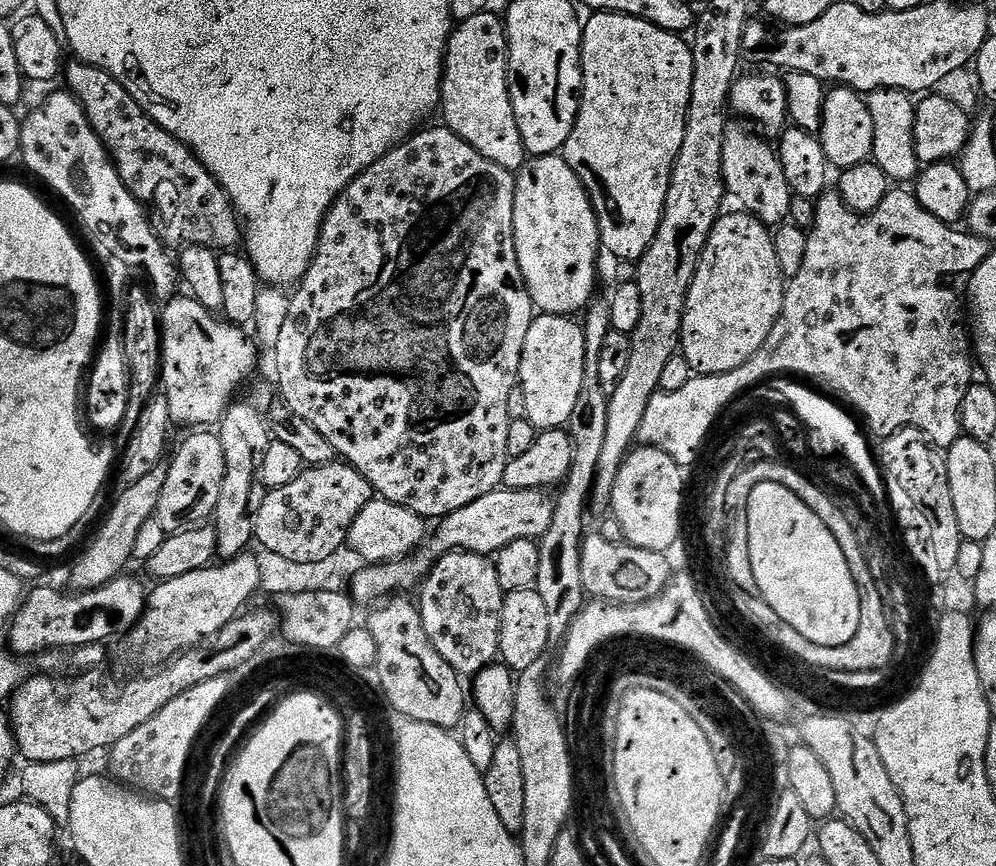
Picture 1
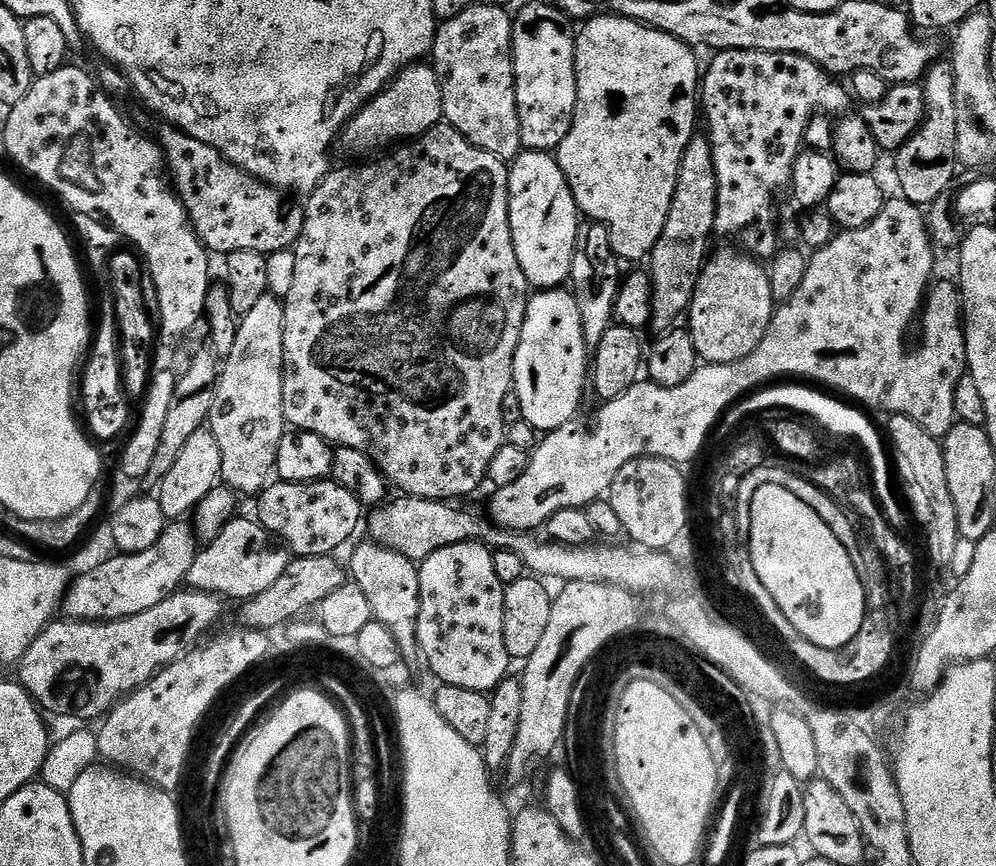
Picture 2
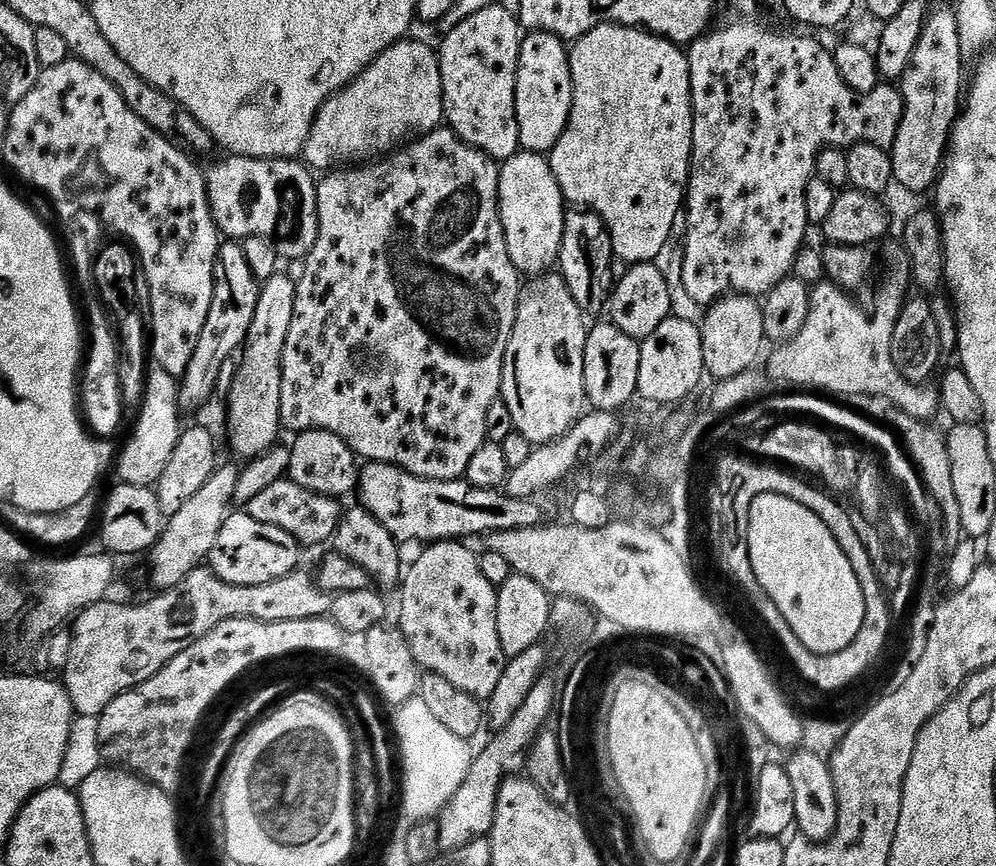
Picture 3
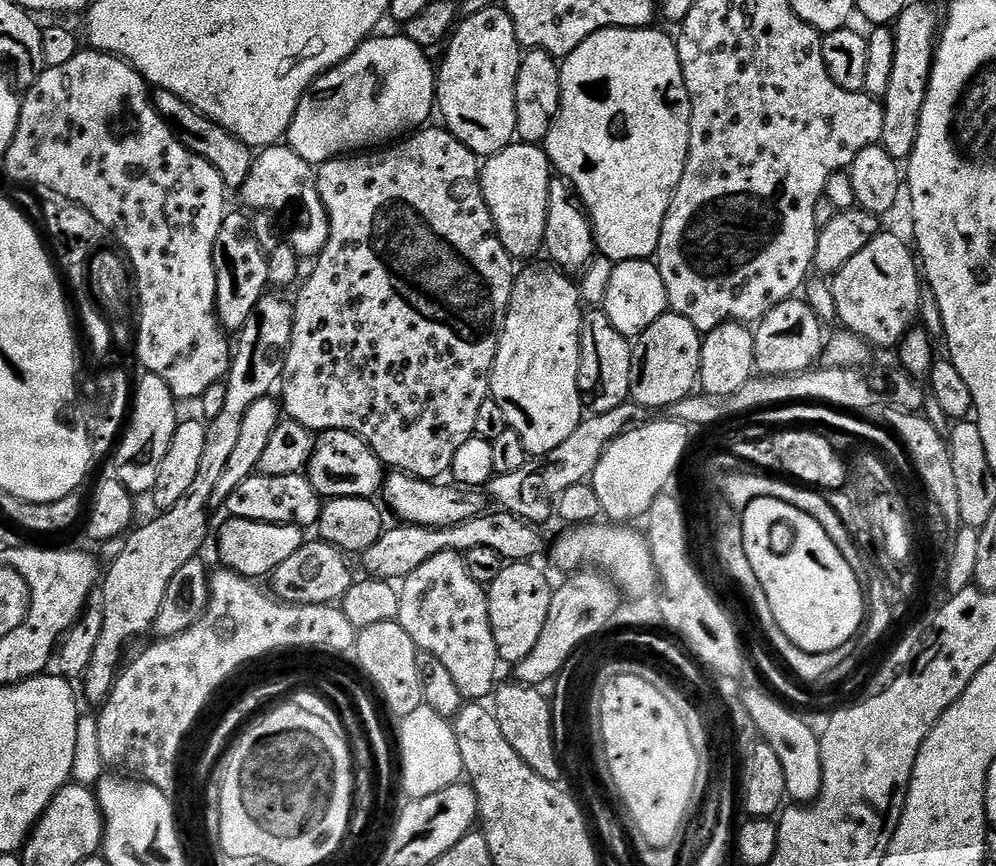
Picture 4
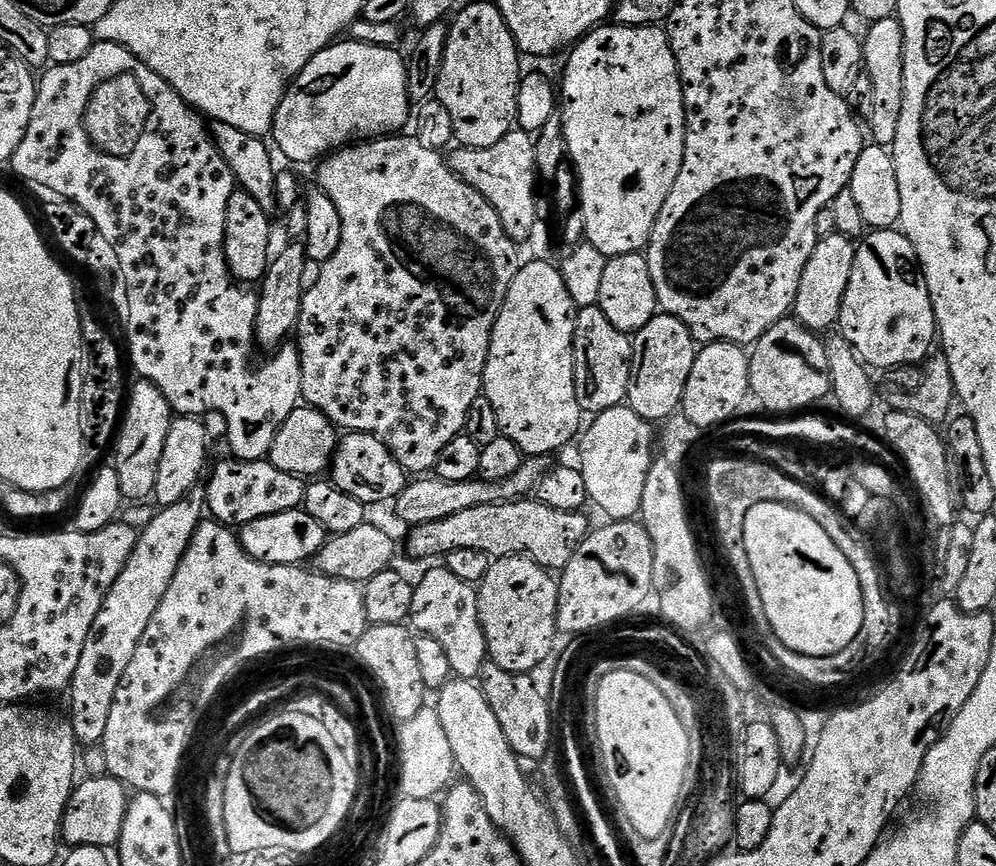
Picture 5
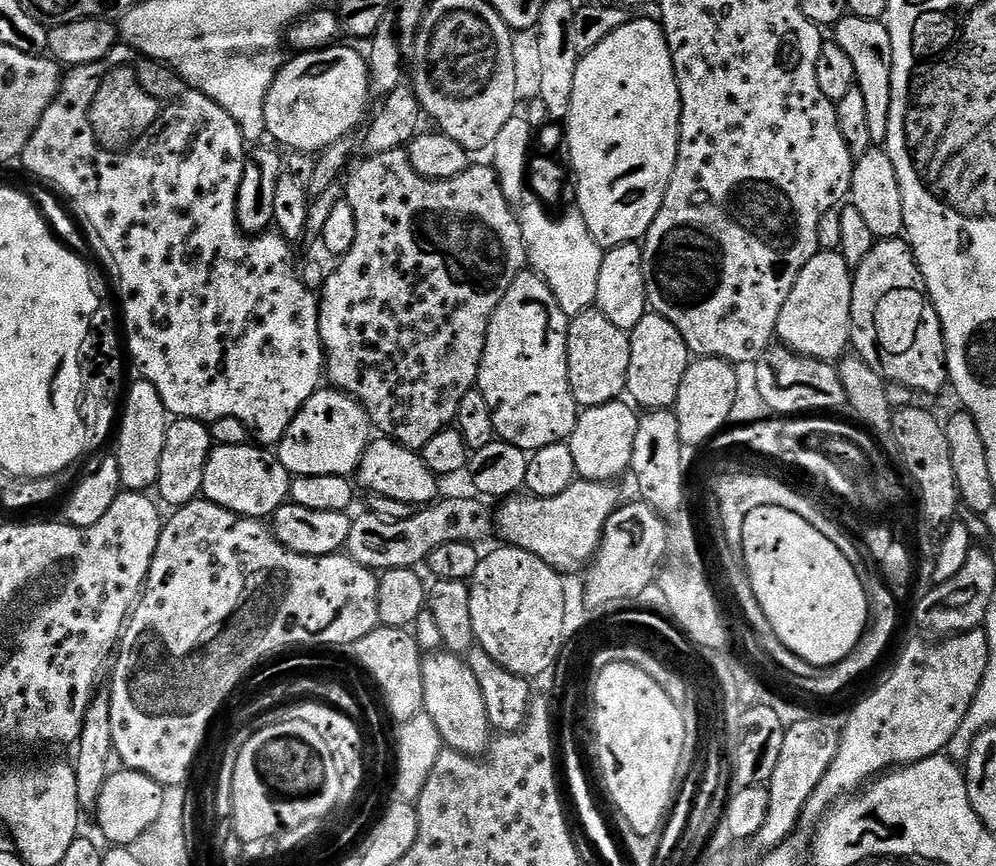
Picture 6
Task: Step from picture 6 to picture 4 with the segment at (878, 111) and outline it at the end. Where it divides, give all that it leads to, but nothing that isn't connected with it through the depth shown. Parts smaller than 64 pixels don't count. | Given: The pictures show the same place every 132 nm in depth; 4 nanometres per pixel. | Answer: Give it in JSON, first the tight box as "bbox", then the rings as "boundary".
{"bbox":[880,2,941,162],"boundary":[[[910,2],[902,10],[900,17],[894,21],[896,34],[894,62],[890,74],[890,90],[886,90],[886,94],[882,97],[884,125],[880,144],[897,162],[907,161],[918,138],[922,104],[926,102],[926,90],[932,73],[932,59],[936,56],[936,42],[941,27],[941,13],[939,16],[932,4]]]}

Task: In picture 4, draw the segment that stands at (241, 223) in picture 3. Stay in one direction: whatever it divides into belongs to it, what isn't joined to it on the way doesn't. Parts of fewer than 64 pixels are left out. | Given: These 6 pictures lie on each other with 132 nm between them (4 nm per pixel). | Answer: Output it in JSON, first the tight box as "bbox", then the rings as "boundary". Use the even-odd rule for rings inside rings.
{"bbox":[238,143,330,258],"boundary":[[[287,143],[272,144],[270,147],[255,153],[252,161],[252,169],[242,182],[238,190],[240,200],[245,204],[243,207],[256,212],[276,213],[296,204],[296,240],[291,241],[291,246],[297,256],[301,258],[315,258],[326,246],[330,234],[330,222],[328,211],[324,208],[322,198],[318,194],[316,185],[316,173],[313,165],[298,158],[294,149]],[[248,207],[248,208],[247,208]]]}

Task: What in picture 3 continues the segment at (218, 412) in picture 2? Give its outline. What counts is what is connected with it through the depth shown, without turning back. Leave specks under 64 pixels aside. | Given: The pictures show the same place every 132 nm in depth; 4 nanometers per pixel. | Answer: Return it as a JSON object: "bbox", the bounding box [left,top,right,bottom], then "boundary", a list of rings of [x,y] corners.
{"bbox":[228,270,296,462],"boundary":[[[279,270],[273,274],[270,279],[263,281],[260,285],[260,293],[258,294],[258,306],[254,306],[254,322],[250,322],[250,330],[248,337],[244,339],[244,347],[240,360],[240,369],[236,372],[236,381],[232,384],[232,389],[228,392],[228,444],[232,447],[232,452],[236,456],[241,456],[241,461],[247,462],[255,460],[256,457],[264,452],[270,451],[277,443],[276,440],[282,433],[282,425],[280,422],[280,403],[282,402],[282,350],[286,346],[286,334],[290,334],[290,318],[294,318],[294,298],[296,297],[296,280],[288,277],[284,270]]]}

